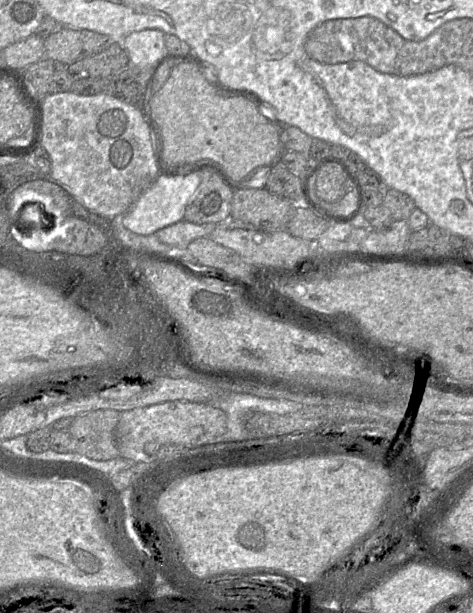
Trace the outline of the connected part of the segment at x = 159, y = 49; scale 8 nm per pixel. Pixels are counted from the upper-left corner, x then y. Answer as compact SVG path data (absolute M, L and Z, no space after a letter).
M145 29L130 33L122 43L134 67L150 68L150 73L164 60L164 33L156 29Z

